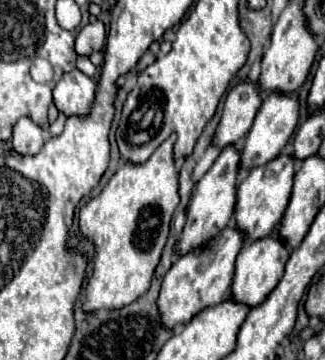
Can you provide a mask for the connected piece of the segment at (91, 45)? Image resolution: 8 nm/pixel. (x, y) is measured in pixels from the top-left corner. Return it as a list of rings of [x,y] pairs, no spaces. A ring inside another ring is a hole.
[[[99,20],[93,24],[87,24],[75,40],[77,56],[89,56],[91,52],[103,50],[103,46],[105,46],[105,26]]]

